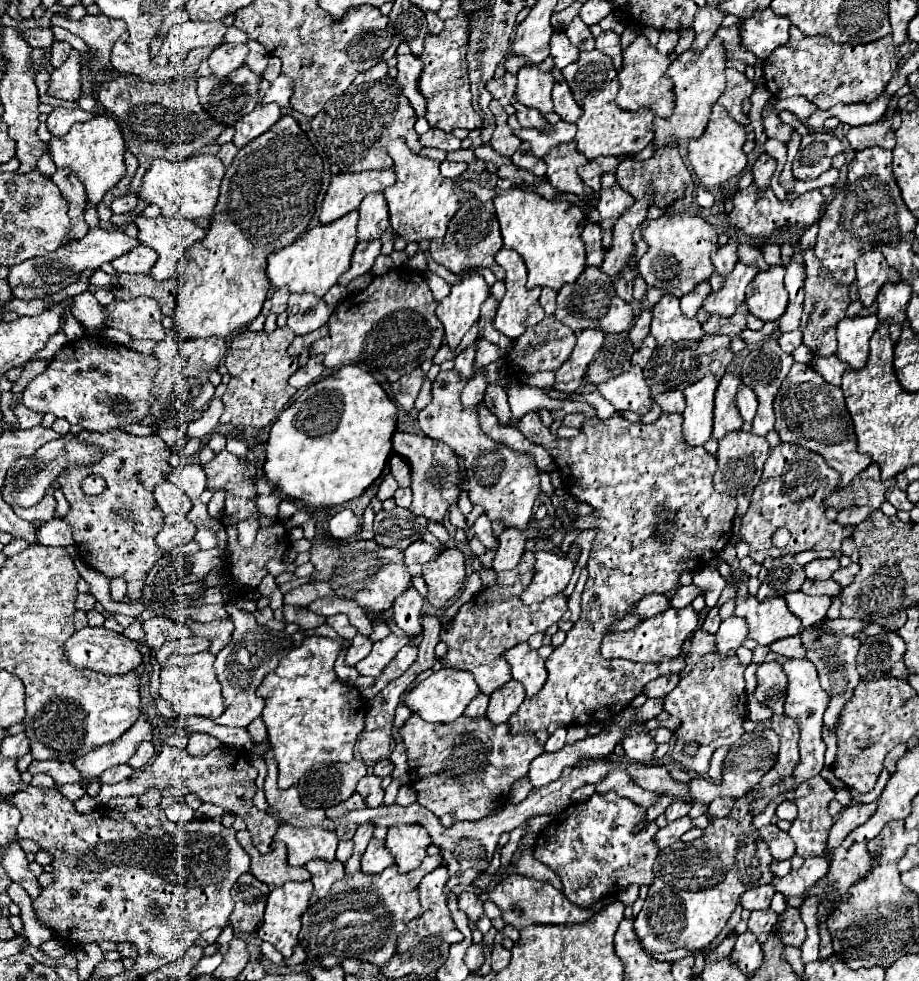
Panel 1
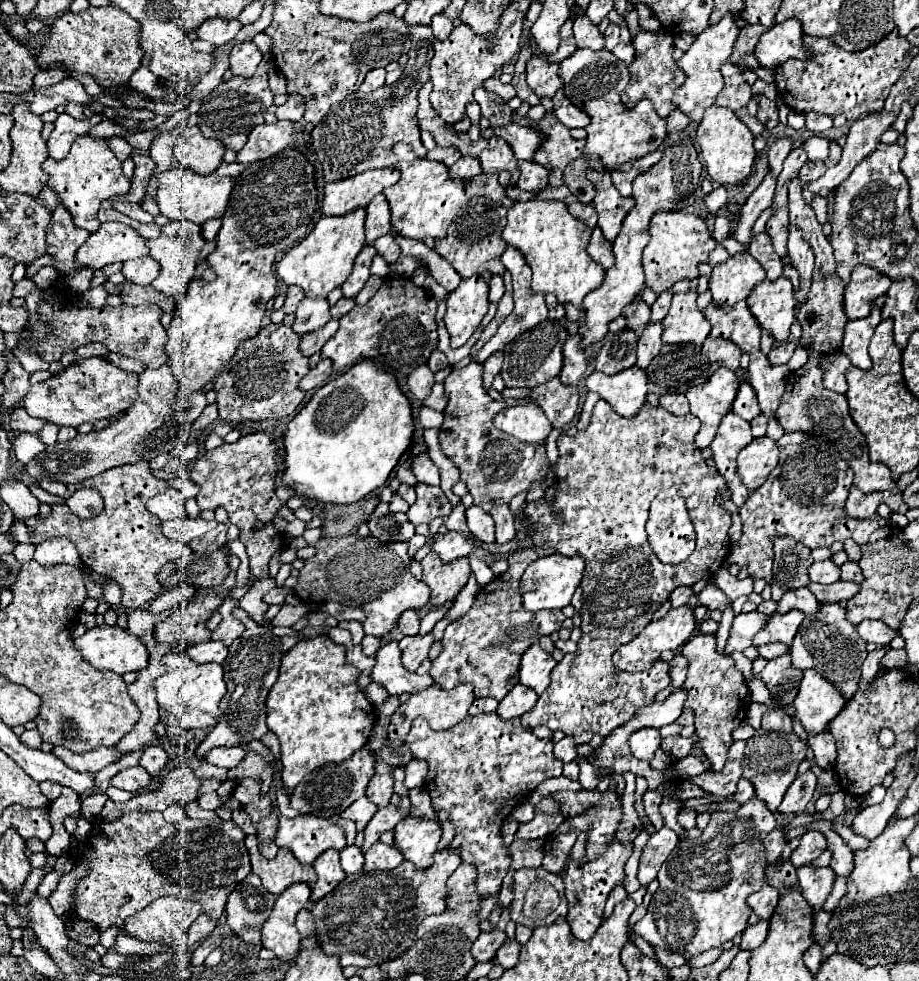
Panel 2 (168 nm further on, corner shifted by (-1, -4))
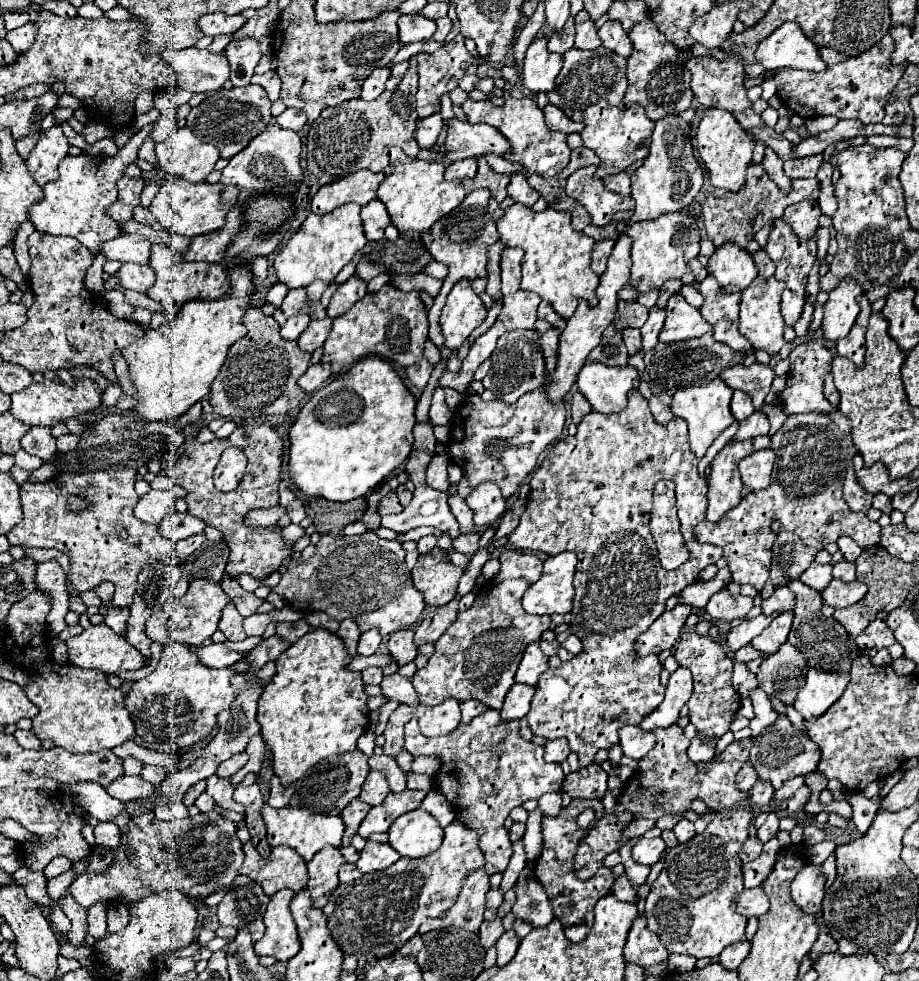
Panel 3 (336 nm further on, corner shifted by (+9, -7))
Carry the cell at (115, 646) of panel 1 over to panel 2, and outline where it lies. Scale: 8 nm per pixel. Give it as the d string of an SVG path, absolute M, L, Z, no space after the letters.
M95 626L83 636L75 638L75 650L97 670L111 670L115 674L139 672L147 666L149 652L143 642L119 626Z

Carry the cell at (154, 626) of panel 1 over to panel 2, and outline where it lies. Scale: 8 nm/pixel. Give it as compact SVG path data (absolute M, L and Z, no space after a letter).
M207 592L181 604L179 608L175 608L171 616L155 624L153 634L157 642L167 642L167 644L207 642L211 638L211 630L207 630L205 620L217 610L221 602L223 594Z

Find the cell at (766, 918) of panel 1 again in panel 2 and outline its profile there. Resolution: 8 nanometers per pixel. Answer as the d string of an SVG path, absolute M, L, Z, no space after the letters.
M759 920L757 924L747 926L747 930L743 932L739 948L743 948L743 950L755 950L755 948L759 948L765 942L767 934L769 934L769 920Z

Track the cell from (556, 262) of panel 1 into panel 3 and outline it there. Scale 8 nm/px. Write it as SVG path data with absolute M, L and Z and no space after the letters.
M515 203L505 209L505 215L497 221L497 229L505 245L521 247L525 251L525 257L521 261L521 287L525 291L541 295L543 301L549 301L559 317L569 319L575 313L579 299L597 305L595 289L599 285L599 277L591 271L591 249L595 245L595 239L575 231L571 227L569 213L555 211L551 207L535 213L533 209Z

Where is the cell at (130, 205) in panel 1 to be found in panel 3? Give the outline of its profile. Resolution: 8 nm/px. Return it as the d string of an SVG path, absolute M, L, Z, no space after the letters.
M141 205L135 207L135 211L133 211L133 219L139 221L139 223L143 223L143 225L153 225L153 223L155 223L151 211L149 211L147 207L141 207Z

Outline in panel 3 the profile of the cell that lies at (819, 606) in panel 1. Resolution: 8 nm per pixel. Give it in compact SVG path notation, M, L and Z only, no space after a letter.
M777 585L775 593L761 603L763 615L771 615L773 611L789 611L793 609L793 593L787 585Z

